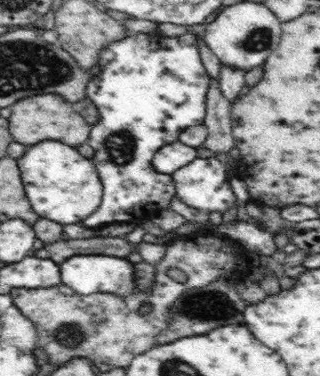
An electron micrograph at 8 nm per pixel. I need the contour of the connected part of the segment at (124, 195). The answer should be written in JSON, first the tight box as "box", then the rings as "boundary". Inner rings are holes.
{"box":[81,32,211,229],"boundary":[[[188,32],[178,37],[166,37],[159,33],[130,33],[126,38],[106,46],[99,59],[100,64],[97,65],[102,70],[86,88],[87,97],[99,112],[97,121],[91,125],[87,143],[96,152],[92,159],[100,175],[103,196],[96,212],[81,223],[92,229],[116,222],[142,224],[168,208],[175,194],[174,178],[156,172],[152,166],[153,156],[162,146],[178,141],[178,136],[186,128],[204,124],[211,78],[203,66],[198,41]]]}

